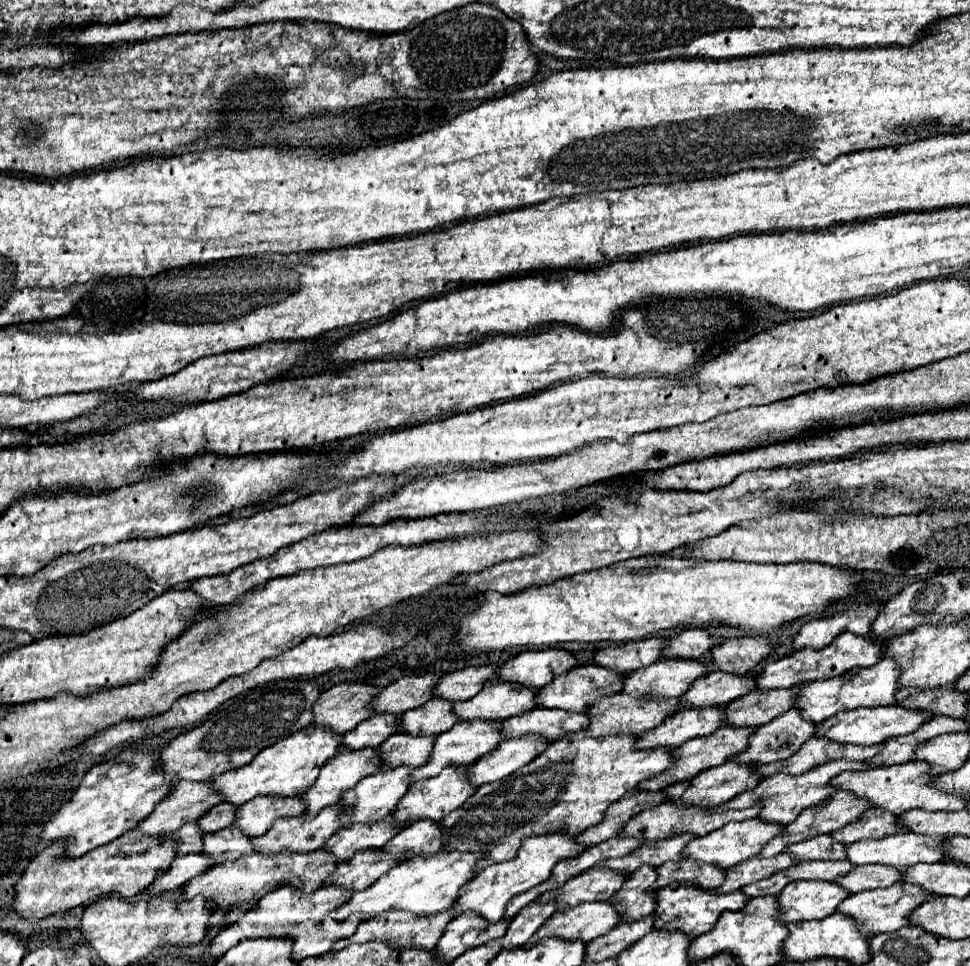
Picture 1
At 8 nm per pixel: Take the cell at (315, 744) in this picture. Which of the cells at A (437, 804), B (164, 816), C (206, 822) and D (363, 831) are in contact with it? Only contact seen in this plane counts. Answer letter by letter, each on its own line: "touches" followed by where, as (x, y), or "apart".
A: apart
B: touches (215, 791)
C: touches (228, 802)
D: apart

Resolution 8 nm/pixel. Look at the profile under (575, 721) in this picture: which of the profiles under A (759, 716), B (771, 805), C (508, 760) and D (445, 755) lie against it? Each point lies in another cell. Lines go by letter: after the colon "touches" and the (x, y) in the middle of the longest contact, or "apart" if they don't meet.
A: apart
B: apart
C: touches (525, 735)
D: touches (501, 730)

